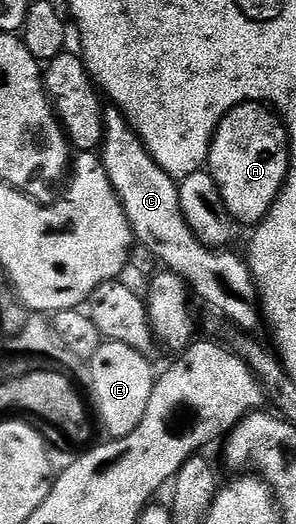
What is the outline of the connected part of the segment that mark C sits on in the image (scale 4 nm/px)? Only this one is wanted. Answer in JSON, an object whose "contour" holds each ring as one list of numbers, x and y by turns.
{"contour":[[117,108,105,110,105,141,99,150,102,164,107,168,107,176,119,196,125,209,127,220,133,229,133,237,142,246,146,246,154,254,156,261,172,273,180,275,188,283,192,293,197,294,209,306,214,306,221,314,226,314,241,332,257,332,262,329,263,319,259,309,257,285,248,261,237,254,232,254,229,248,214,248,199,240,195,232,187,224,183,216,183,208,179,204,178,183,169,173,159,166,157,161,149,155,149,149,141,139,140,134,129,123,129,119]]}

